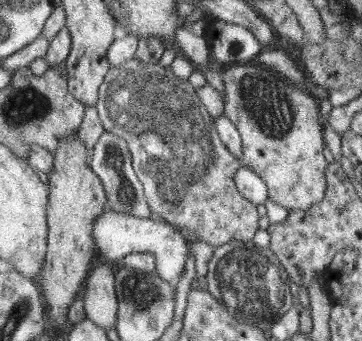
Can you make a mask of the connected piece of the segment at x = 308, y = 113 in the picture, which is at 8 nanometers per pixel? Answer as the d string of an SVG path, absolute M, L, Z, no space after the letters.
M257 63L234 64L221 71L226 98L222 111L236 125L243 146L240 163L251 168L267 184L268 198L291 210L306 210L325 197L325 170L329 165L322 151L325 145L319 115L319 100L292 84L280 73Z

